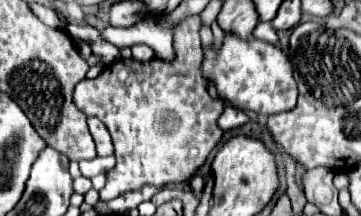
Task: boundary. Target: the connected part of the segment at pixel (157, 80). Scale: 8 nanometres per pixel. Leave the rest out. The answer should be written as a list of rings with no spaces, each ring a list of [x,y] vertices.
[[[186,16],[174,26],[174,60],[166,62],[160,58],[152,58],[146,62],[130,60],[116,60],[102,70],[102,74],[94,80],[82,80],[74,88],[74,104],[86,114],[96,116],[110,132],[114,142],[114,156],[116,168],[106,174],[106,186],[100,190],[100,200],[112,200],[122,192],[138,190],[142,184],[168,184],[168,182],[182,182],[190,180],[196,170],[206,162],[212,148],[220,142],[222,130],[218,128],[216,120],[224,110],[222,100],[212,100],[206,82],[202,80],[200,62],[202,62],[202,44],[200,44],[200,16]]]

